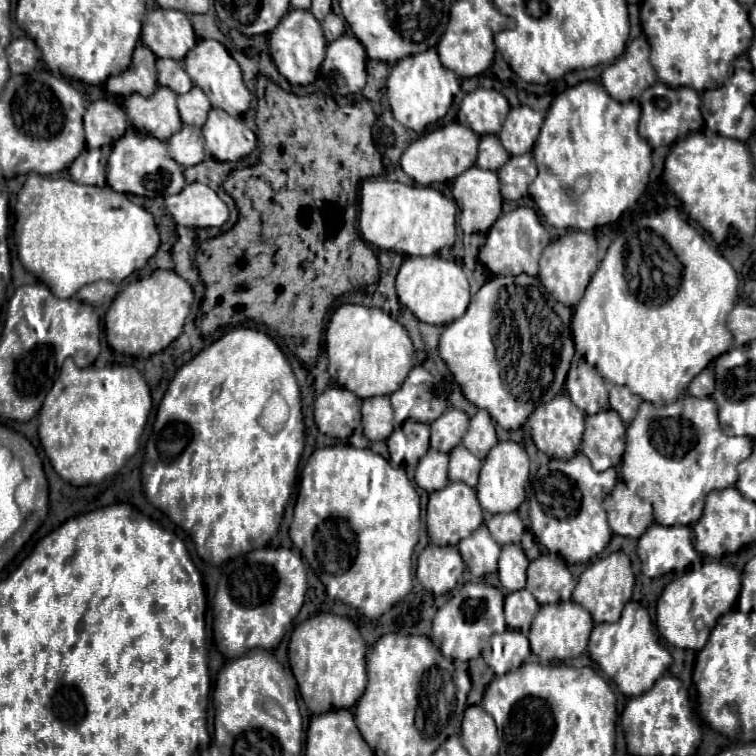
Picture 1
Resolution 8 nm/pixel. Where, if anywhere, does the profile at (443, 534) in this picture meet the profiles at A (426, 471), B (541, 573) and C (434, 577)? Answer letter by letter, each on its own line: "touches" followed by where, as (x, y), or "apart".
A: touches (439, 488)
B: apart
C: touches (442, 545)

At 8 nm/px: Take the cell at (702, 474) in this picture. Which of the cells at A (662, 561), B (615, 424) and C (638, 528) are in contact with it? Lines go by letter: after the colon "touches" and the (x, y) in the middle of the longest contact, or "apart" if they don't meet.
A: touches (671, 525)
B: touches (625, 446)
C: touches (639, 496)

